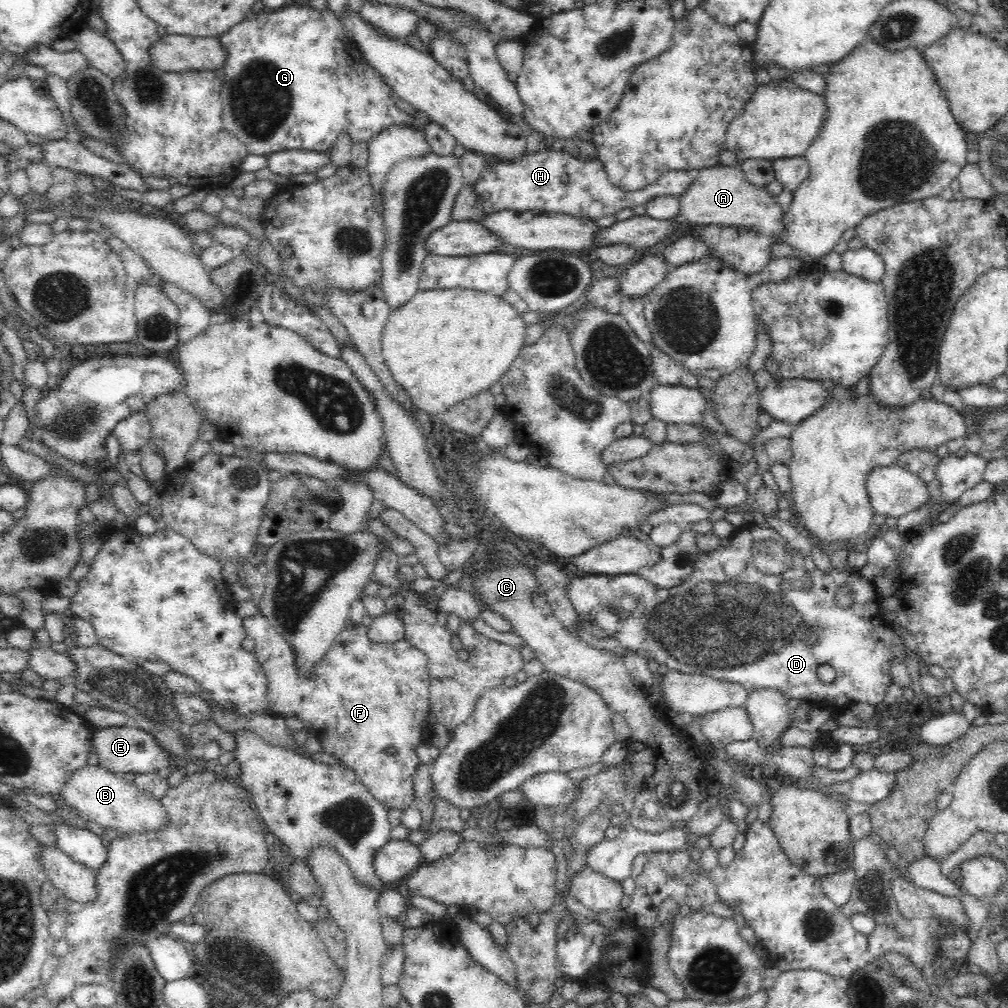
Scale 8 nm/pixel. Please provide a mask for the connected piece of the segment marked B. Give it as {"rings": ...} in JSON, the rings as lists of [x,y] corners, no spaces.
{"rings":[[[87,763],[74,774],[70,774],[61,794],[67,803],[66,807],[77,809],[78,817],[84,822],[97,822],[106,829],[114,828],[124,834],[164,830],[166,822],[170,822],[170,817],[160,799],[139,790],[133,782],[126,782],[121,775],[106,770],[99,764],[93,766]]]}

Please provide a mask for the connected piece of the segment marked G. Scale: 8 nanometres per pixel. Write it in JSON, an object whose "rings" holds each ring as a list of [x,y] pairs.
{"rings":[[[291,5],[288,7],[282,7],[281,9],[273,10],[260,10],[257,14],[250,11],[246,18],[242,22],[238,22],[237,25],[229,28],[225,33],[222,33],[218,39],[222,43],[222,48],[226,49],[226,62],[224,62],[224,73],[222,76],[222,116],[223,125],[228,132],[232,133],[235,137],[238,137],[242,141],[249,154],[257,155],[269,155],[274,152],[282,152],[285,150],[311,150],[314,152],[328,151],[337,138],[346,135],[352,139],[352,142],[362,142],[370,140],[376,134],[381,133],[382,130],[389,126],[408,126],[411,125],[414,116],[404,113],[392,100],[389,90],[390,86],[384,81],[380,73],[370,66],[366,59],[362,58],[362,53],[358,52],[354,41],[350,41],[342,21],[330,11],[321,11],[313,8],[310,5],[300,6]]]}

